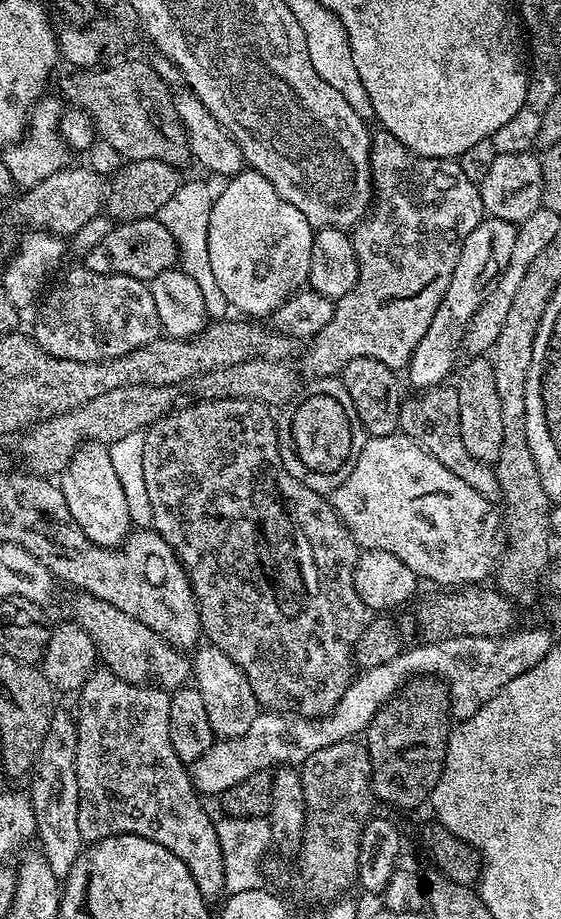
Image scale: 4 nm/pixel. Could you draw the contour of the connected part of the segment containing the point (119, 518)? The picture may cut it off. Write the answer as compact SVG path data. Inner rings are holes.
M89 442L82 445L59 473L58 486L66 498L66 506L78 522L82 534L100 548L119 548L130 535L133 527L130 506L126 506L126 494L122 494L122 482L110 462L110 447L107 444Z

